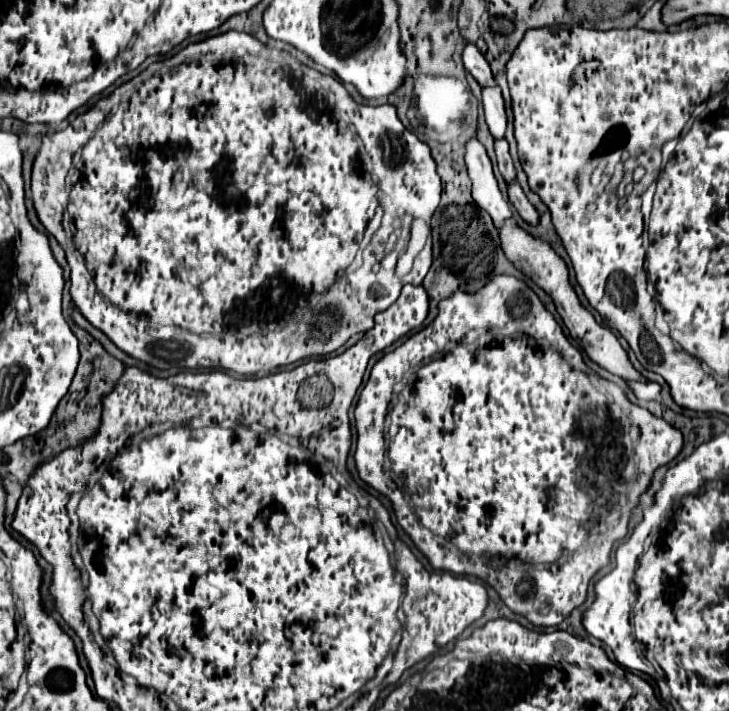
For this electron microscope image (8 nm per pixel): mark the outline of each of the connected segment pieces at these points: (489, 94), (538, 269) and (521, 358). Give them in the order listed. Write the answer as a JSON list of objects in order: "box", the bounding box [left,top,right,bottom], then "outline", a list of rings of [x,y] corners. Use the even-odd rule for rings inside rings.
[{"box":[482,88,506,140],"outline":[[[484,88],[482,90],[482,100],[484,100],[484,112],[486,112],[486,124],[496,140],[504,138],[506,132],[506,108],[504,108],[504,98],[500,88]]]},{"box":[500,226,644,380],"outline":[[[514,226],[514,228],[500,228],[500,240],[502,240],[502,246],[504,246],[506,256],[508,256],[518,268],[528,266],[528,268],[530,268],[530,272],[528,272],[530,278],[532,278],[546,294],[552,296],[552,300],[554,300],[554,304],[556,304],[556,310],[558,310],[558,314],[562,316],[562,322],[566,324],[570,336],[586,350],[586,354],[590,356],[592,362],[596,362],[598,366],[606,368],[608,372],[612,372],[612,374],[616,374],[616,376],[620,376],[620,378],[644,380],[644,378],[634,370],[634,366],[630,364],[628,354],[626,354],[626,350],[622,348],[622,344],[618,342],[616,334],[614,334],[610,328],[600,326],[600,324],[594,320],[592,312],[582,306],[582,302],[578,300],[578,296],[576,296],[576,292],[574,292],[572,284],[570,284],[568,266],[564,264],[564,260],[562,260],[546,242],[542,242],[542,240],[538,240],[538,238],[534,238],[534,236],[530,236],[530,234],[524,232],[520,226]]]},{"box":[354,276,682,626],"outline":[[[496,276],[496,280],[492,280],[492,282],[490,282],[490,284],[486,284],[486,288],[482,288],[482,292],[476,292],[476,294],[468,294],[468,292],[458,292],[458,296],[450,296],[450,300],[442,300],[442,304],[440,304],[440,306],[438,306],[438,316],[436,316],[436,320],[434,320],[434,322],[432,322],[432,324],[430,324],[430,326],[426,326],[426,328],[424,328],[424,330],[420,330],[420,332],[418,332],[418,334],[414,334],[414,336],[412,336],[412,338],[408,338],[408,340],[406,340],[406,342],[404,342],[404,344],[402,344],[402,346],[398,346],[398,348],[396,348],[396,350],[394,350],[394,352],[388,352],[388,354],[386,354],[386,356],[384,356],[384,358],[382,358],[382,360],[378,360],[378,362],[376,362],[376,364],[374,364],[374,368],[372,368],[372,372],[370,372],[370,380],[368,380],[368,384],[366,384],[366,386],[364,386],[364,390],[362,390],[362,394],[360,394],[360,402],[358,402],[358,406],[356,406],[356,412],[354,412],[354,414],[356,414],[356,428],[358,428],[358,444],[356,444],[356,454],[354,454],[354,458],[356,458],[356,466],[358,466],[358,474],[360,474],[360,478],[364,478],[364,480],[366,480],[366,482],[368,482],[368,484],[370,484],[370,486],[374,486],[374,488],[376,488],[376,490],[378,490],[378,492],[382,492],[382,494],[386,494],[386,496],[388,496],[388,498],[390,498],[390,500],[392,500],[392,504],[394,504],[394,510],[396,510],[396,518],[398,518],[398,524],[400,524],[400,526],[402,526],[402,528],[404,528],[404,532],[406,532],[406,534],[408,534],[408,536],[410,536],[410,538],[412,538],[412,540],[414,540],[414,544],[416,544],[416,546],[418,546],[418,548],[420,548],[420,550],[422,550],[422,552],[424,552],[424,556],[426,556],[426,558],[428,558],[428,560],[430,560],[430,564],[432,564],[432,568],[436,568],[436,570],[448,570],[448,572],[454,572],[454,574],[468,574],[468,576],[476,576],[476,578],[482,578],[482,580],[486,580],[486,582],[488,582],[488,584],[490,584],[490,586],[494,586],[494,588],[496,588],[496,592],[498,592],[498,594],[500,594],[500,598],[502,598],[502,602],[504,602],[504,604],[506,604],[506,606],[510,606],[510,610],[512,610],[512,612],[516,612],[516,614],[522,614],[522,616],[526,616],[526,618],[528,618],[528,620],[530,620],[530,622],[532,622],[532,624],[536,624],[536,626],[556,626],[556,624],[560,624],[560,622],[562,622],[562,620],[564,620],[564,618],[566,618],[566,616],[568,616],[568,614],[570,614],[570,612],[572,612],[572,610],[574,610],[574,608],[576,608],[576,606],[580,606],[580,604],[582,604],[582,602],[584,602],[584,600],[586,600],[586,592],[588,592],[588,584],[590,584],[590,578],[592,578],[592,576],[594,576],[594,574],[596,574],[596,572],[598,572],[598,570],[600,570],[600,568],[604,568],[604,566],[606,566],[606,564],[608,564],[608,560],[610,560],[610,550],[612,550],[612,544],[614,544],[614,542],[616,542],[616,540],[618,540],[618,538],[622,538],[622,536],[626,536],[626,532],[628,532],[628,530],[626,530],[626,526],[628,526],[628,520],[630,520],[630,512],[632,512],[632,508],[634,508],[634,506],[636,506],[636,504],[638,504],[638,496],[640,496],[640,494],[642,494],[642,492],[644,492],[644,490],[646,490],[646,488],[648,488],[648,484],[650,484],[650,478],[652,478],[652,474],[654,474],[654,470],[656,470],[656,468],[658,468],[658,466],[664,466],[664,464],[668,464],[668,462],[670,462],[670,460],[674,460],[674,458],[676,458],[676,454],[678,454],[678,452],[680,452],[680,450],[682,450],[682,434],[680,434],[680,432],[678,432],[678,430],[676,430],[676,428],[672,428],[672,426],[670,426],[670,424],[666,424],[666,420],[662,420],[662,418],[656,418],[656,416],[652,416],[652,414],[650,414],[650,412],[648,412],[648,410],[644,410],[644,408],[640,408],[640,406],[634,406],[634,404],[630,404],[630,402],[628,402],[628,400],[626,400],[626,396],[624,396],[624,392],[622,392],[622,390],[620,390],[620,388],[618,388],[618,386],[614,386],[614,384],[612,384],[612,382],[608,382],[608,380],[604,380],[604,378],[600,378],[600,376],[598,376],[598,374],[594,374],[594,372],[592,372],[592,370],[588,370],[588,366],[586,366],[586,364],[584,364],[584,362],[582,362],[582,354],[580,354],[580,352],[578,352],[578,350],[576,350],[576,348],[574,348],[574,346],[572,346],[572,344],[570,344],[570,342],[568,342],[568,338],[566,338],[566,336],[564,336],[564,332],[562,332],[562,328],[560,328],[560,324],[558,324],[558,322],[556,322],[556,320],[554,320],[554,316],[552,316],[552,314],[550,314],[550,312],[548,312],[548,310],[546,310],[546,308],[544,308],[544,304],[542,304],[542,302],[540,302],[540,298],[538,298],[538,296],[536,296],[536,294],[534,294],[534,292],[532,292],[532,290],[530,290],[530,288],[528,288],[528,286],[526,286],[526,284],[524,284],[524,282],[522,282],[522,280],[518,280],[518,278],[514,278],[514,276]],[[468,332],[482,332],[482,336],[480,336],[480,340],[478,340],[478,342],[476,342],[476,344],[464,344],[464,340],[462,340],[462,336],[466,336],[466,334],[468,334]],[[416,370],[418,370],[418,376],[416,376],[416,382],[412,382],[412,380],[410,380],[410,382],[408,382],[408,390],[404,390],[404,392],[402,392],[402,394],[398,394],[398,396],[396,396],[396,394],[394,394],[394,392],[392,392],[392,390],[394,390],[394,386],[396,386],[396,384],[398,384],[398,382],[402,382],[402,378],[404,378],[404,374],[408,374],[408,372],[416,372]],[[606,408],[614,408],[614,428],[612,428],[612,430],[608,430],[608,426],[604,426],[604,434],[602,434],[602,412],[606,412]],[[388,410],[390,410],[390,412],[394,412],[394,434],[392,434],[392,428],[390,428],[390,434],[388,434],[388,432],[386,432],[386,436],[385,436],[385,435],[384,435],[384,431],[385,431],[385,424],[386,424],[386,416],[388,416],[388,414],[386,414],[386,412],[388,412]],[[626,416],[628,416],[628,420],[630,420],[630,426],[634,426],[634,428],[638,428],[638,432],[640,432],[640,436],[638,436],[638,444],[634,444],[634,456],[632,456],[632,462],[630,462],[630,456],[628,456],[628,452],[632,452],[632,450],[630,450],[630,444],[624,444],[624,434],[628,434],[628,430],[626,430],[626,432],[624,432],[624,426],[616,426],[616,422],[618,422],[618,420],[622,420],[622,422],[628,422],[628,420],[626,420]],[[606,450],[614,450],[614,464],[612,464],[612,462],[610,462],[610,464],[606,464]]]}]

